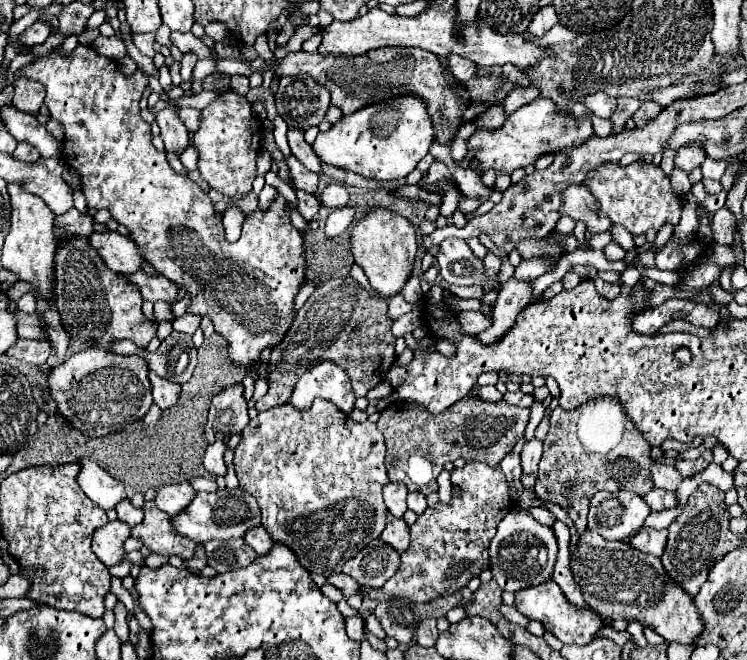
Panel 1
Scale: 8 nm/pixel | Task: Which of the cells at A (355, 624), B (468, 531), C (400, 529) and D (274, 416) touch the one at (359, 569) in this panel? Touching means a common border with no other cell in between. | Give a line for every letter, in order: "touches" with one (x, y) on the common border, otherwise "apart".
A: apart
B: touches (387, 579)
C: touches (390, 545)
D: touches (358, 551)

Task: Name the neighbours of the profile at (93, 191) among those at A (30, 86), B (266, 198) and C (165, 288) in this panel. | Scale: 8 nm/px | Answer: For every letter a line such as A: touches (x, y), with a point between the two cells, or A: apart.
A: touches (38, 81)
B: touches (270, 204)
C: touches (170, 280)

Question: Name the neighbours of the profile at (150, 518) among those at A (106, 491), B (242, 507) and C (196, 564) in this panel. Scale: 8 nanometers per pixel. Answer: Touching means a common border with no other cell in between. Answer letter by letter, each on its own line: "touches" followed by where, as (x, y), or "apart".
A: apart
B: touches (182, 534)
C: touches (193, 553)

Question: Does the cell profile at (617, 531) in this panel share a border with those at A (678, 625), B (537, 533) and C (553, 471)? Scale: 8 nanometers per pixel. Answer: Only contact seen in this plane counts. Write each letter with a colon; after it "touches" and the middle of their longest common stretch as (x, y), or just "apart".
A: touches (603, 536)
B: apart
C: touches (610, 491)

